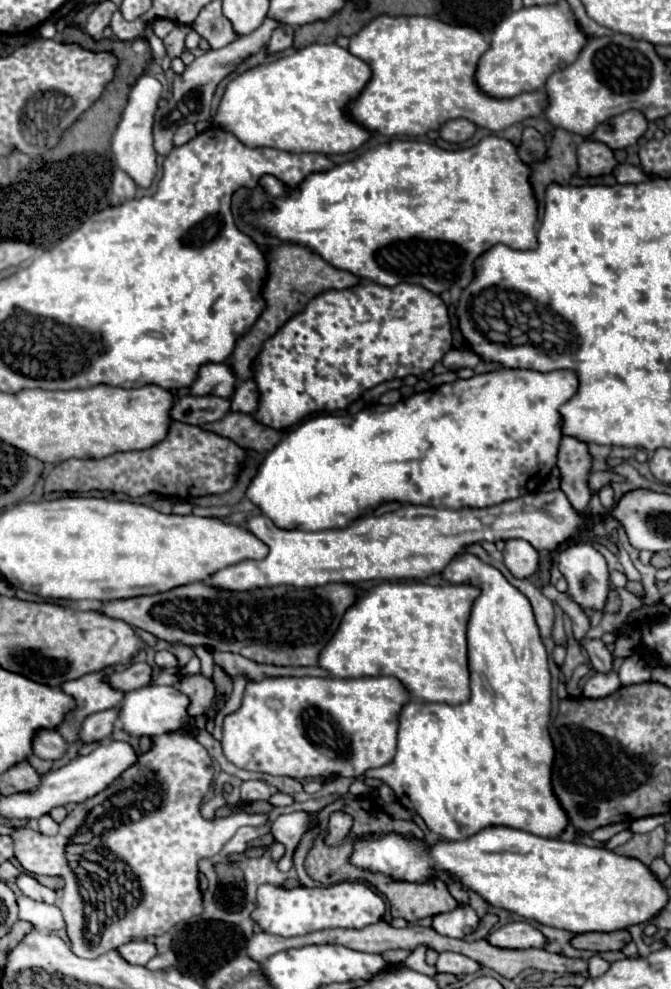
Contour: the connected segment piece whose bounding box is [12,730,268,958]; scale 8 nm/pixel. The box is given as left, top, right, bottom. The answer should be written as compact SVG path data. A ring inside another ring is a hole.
M178 730L178 732L170 732L170 734L164 734L164 736L156 736L154 738L154 746L140 754L138 758L138 764L132 766L130 770L126 770L118 780L114 780L104 792L96 794L94 798L86 800L86 802L80 802L66 818L64 822L60 824L60 832L56 836L44 836L40 832L34 832L30 828L20 828L12 834L14 838L14 848L16 848L16 858L18 862L22 864L22 868L26 872L32 872L32 874L42 874L42 876L62 876L66 880L66 886L64 886L64 896L60 898L58 906L64 914L64 922L66 922L66 932L68 932L68 938L70 938L70 948L76 956L80 958L96 958L96 956L102 956L104 952L108 950L116 950L118 946L130 942L130 940L136 940L136 938L146 938L146 936L162 936L166 934L174 924L182 922L182 920L188 920L192 916L198 916L202 910L204 910L204 900L202 900L202 894L200 894L200 886L198 886L198 862L204 860L204 858L210 858L210 856L216 856L222 846L226 844L228 838L234 836L234 832L244 826L244 824L250 824L250 826L260 826L260 824L266 824L268 822L268 814L240 814L240 816L230 816L230 818L204 818L202 812L200 812L200 806L202 806L202 800L204 796L208 794L210 790L210 784L214 780L214 766L212 766L212 758L208 756L206 748L202 744L198 744L198 740L190 738L184 730ZM126 866L130 868L132 876L138 880L138 888L134 888L134 878L128 878L128 870Z

